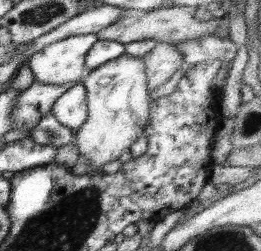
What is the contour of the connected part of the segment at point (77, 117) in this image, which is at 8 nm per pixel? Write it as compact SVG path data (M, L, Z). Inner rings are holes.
M82 82L64 92L51 108L54 117L75 134L88 119L87 91Z

